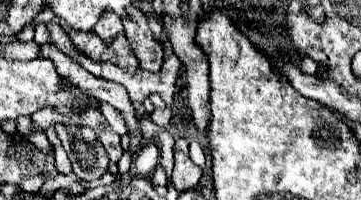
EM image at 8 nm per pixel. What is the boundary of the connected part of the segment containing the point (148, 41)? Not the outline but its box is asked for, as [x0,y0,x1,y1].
[123,17,163,73]

